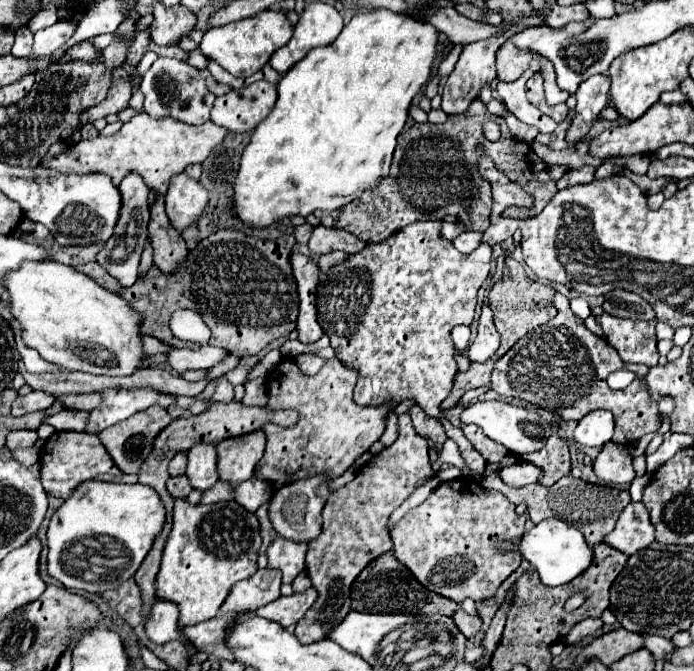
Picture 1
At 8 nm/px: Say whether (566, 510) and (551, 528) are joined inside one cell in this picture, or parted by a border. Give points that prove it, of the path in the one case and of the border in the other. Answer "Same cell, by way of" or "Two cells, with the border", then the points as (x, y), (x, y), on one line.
Two cells, with the border (535, 524), (552, 517), (562, 519), (562, 521), (579, 529), (590, 544), (590, 547), (593, 548)

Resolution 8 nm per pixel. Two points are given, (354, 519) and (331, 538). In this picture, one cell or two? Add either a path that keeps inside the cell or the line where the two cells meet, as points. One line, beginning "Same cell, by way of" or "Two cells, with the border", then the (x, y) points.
Same cell, by way of (343, 531)

